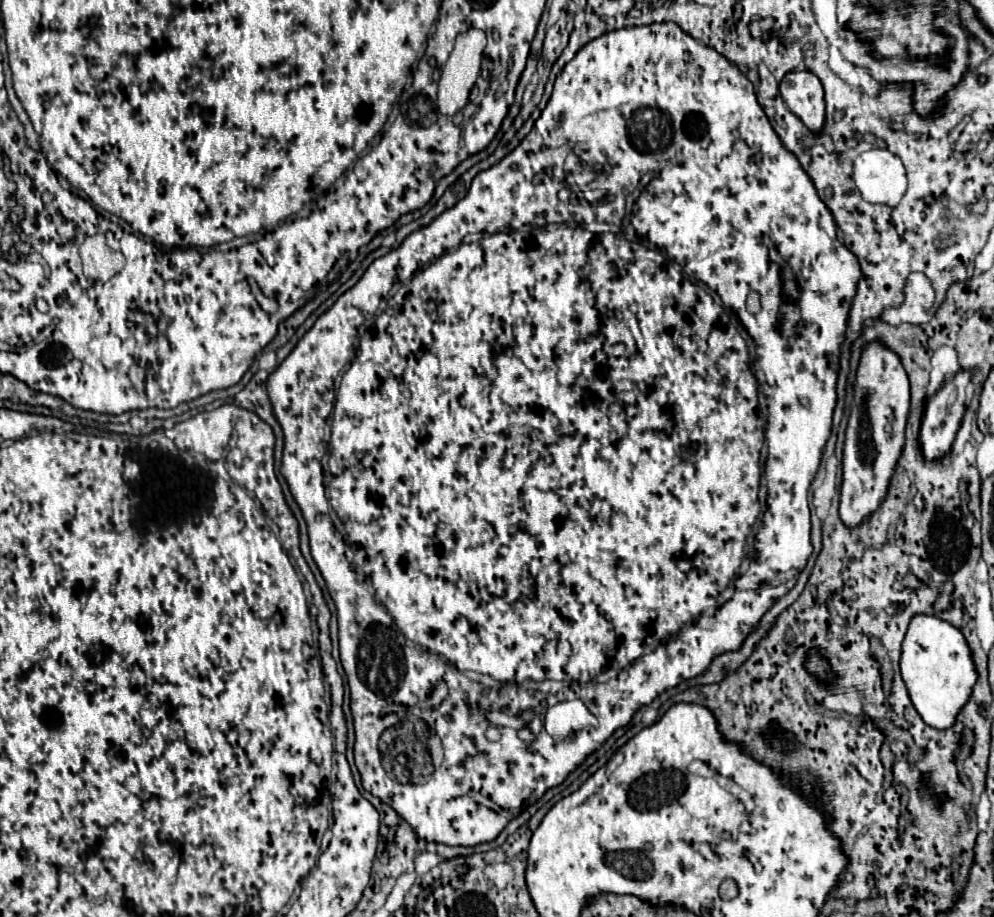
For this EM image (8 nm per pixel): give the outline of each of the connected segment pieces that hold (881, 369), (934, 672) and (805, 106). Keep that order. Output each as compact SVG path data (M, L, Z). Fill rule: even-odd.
M871 344L861 354L855 400L851 406L849 426L845 434L843 450L843 484L841 484L841 506L839 514L843 524L861 524L871 516L883 502L895 464L905 444L905 424L909 414L909 380L899 364L895 352Z
M915 616L911 620L903 642L901 674L921 718L939 730L949 728L955 722L959 708L969 700L971 688L977 682L971 650L967 648L963 634L937 616Z
M807 68L789 72L780 82L779 91L788 109L797 115L813 134L819 134L823 130L823 88L813 72L807 72Z

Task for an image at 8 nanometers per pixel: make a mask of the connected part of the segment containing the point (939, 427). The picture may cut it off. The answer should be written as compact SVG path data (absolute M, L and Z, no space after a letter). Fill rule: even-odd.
M957 372L929 402L921 424L921 450L926 460L945 456L951 450L961 418L965 414L965 400L949 400L949 392L963 394L971 382L971 372Z

